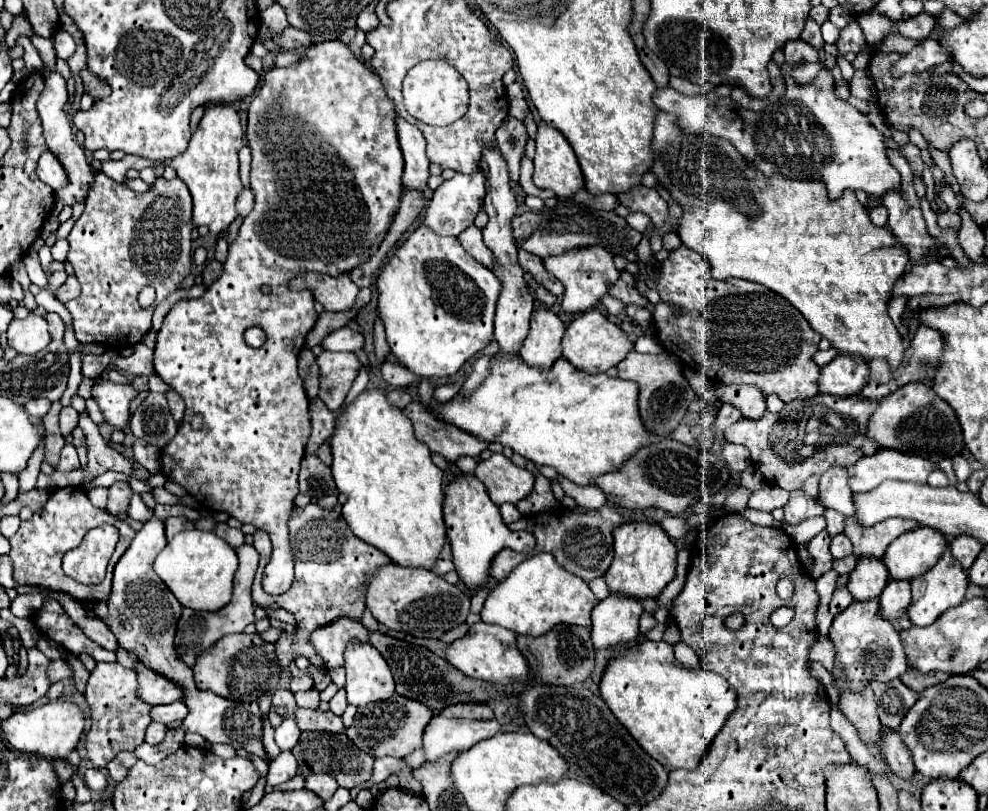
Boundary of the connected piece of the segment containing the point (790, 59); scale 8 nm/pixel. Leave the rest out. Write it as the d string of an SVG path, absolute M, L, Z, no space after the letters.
M797 41L797 43L787 43L783 47L783 53L785 53L785 61L791 65L791 63L813 63L813 61L819 61L819 53L807 45L805 41Z

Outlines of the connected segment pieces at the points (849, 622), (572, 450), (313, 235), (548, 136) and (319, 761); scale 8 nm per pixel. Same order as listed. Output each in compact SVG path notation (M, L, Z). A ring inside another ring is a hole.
M871 599L869 603L853 601L843 613L839 613L833 619L829 639L835 647L837 659L831 675L841 695L861 693L867 683L881 679L881 675L891 675L891 679L897 679L901 673L907 671L901 637L889 621L883 621L881 615L877 615L877 611L879 611L877 599Z
M499 353L491 359L489 379L483 383L483 387L479 387L473 395L469 395L469 399L461 399L455 395L445 405L439 405L433 399L431 407L435 407L447 423L461 427L463 431L467 429L469 433L489 443L497 441L505 447L511 447L515 453L523 455L535 465L555 467L559 475L567 477L569 481L581 487L587 487L593 485L593 481L599 475L621 469L621 465L631 457L635 457L643 447L665 439L661 435L653 435L645 427L639 415L637 399L639 399L639 387L633 381L609 377L605 373L585 375L573 369L569 363L565 363L565 359L557 359L557 363L553 363L553 367L547 373L543 373L537 371L537 367L525 367L525 363L521 363L519 357L501 359Z
M341 41L317 43L317 45L307 49L307 53L301 57L299 63L289 65L289 67L275 67L275 69L271 69L263 77L263 85L261 85L257 97L253 99L253 103L249 105L247 139L249 139L249 147L251 147L251 153L253 153L253 161L251 161L251 189L255 193L255 207L243 219L239 235L229 245L229 255L227 255L227 261L225 261L223 275L199 299L175 303L175 307L167 313L167 317L163 321L163 329L157 333L159 335L159 343L155 345L155 373L159 373L159 377L169 387L177 389L177 393L183 397L185 407L187 407L185 415L183 415L183 421L181 421L181 425L177 429L177 435L159 453L161 473L169 481L175 481L181 487L185 487L187 493L191 493L191 497L201 501L207 509L223 511L229 517L239 519L241 523L251 523L257 529L263 529L263 531L269 533L271 543L273 543L273 555L271 555L271 561L267 563L265 573L263 573L263 587L265 587L265 591L269 595L281 595L293 583L293 567L295 567L295 563L293 563L293 553L291 553L287 519L289 519L291 509L293 509L293 499L299 493L297 473L299 473L299 463L301 463L301 459L305 455L303 449L305 449L307 437L311 433L309 399L305 395L303 381L299 379L299 373L297 373L297 357L299 357L299 353L301 353L301 349L305 345L307 333L313 329L313 325L317 321L317 311L314 308L315 299L313 293L309 289L295 291L295 289L289 287L289 281L295 279L303 271L315 271L315 273L327 273L327 275L349 273L357 265L365 263L377 251L377 247L381 245L381 241L387 235L387 231L391 227L391 221L393 221L393 217L397 213L397 203L399 203L399 197L401 197L403 155L401 155L401 149L397 147L397 133L395 133L395 127L393 127L393 115L395 115L393 103L389 103L389 97L385 95L381 79L377 75L373 75L359 59L355 59L355 55ZM253 325L261 327L267 333L267 341L259 349L247 347L245 341L243 341L243 331L247 327L253 327ZM195 413L201 413L205 417L205 427L199 429L199 431L185 429L185 423L189 423L191 415L195 415Z
M539 123L537 129L537 153L533 165L533 183L539 189L555 191L557 197L571 197L585 185L571 145L557 129L545 123Z
M305 731L305 733L301 733L301 737L299 737L299 743L297 743L297 745L291 749L291 753L297 757L297 761L299 761L299 767L301 767L301 773L299 773L299 775L295 775L295 777L293 777L289 783L283 783L281 787L277 787L277 789L281 789L281 791L295 791L295 789L303 789L303 787L305 787L305 777L307 777L307 775L311 775L311 773L329 773L329 775L331 775L331 777L333 777L333 779L339 783L339 787L351 789L351 787L363 785L363 783L365 783L365 781L371 777L371 771L373 771L373 757L371 757L371 755L367 755L367 753L363 753L361 749L357 749L357 747L355 747L355 743L353 743L353 741L351 741L351 739L349 739L345 733L329 733L329 731L311 731L311 733L307 733L307 731Z

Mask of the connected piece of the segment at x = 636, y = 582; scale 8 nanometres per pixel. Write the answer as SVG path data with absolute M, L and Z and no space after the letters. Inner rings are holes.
M643 521L615 527L613 539L615 539L615 557L609 571L605 573L609 591L613 595L633 597L639 601L659 597L661 591L669 585L669 581L675 577L677 547L673 545L671 537L657 523Z

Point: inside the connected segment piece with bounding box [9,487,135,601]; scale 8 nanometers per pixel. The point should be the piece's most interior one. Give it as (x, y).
(39, 545)

